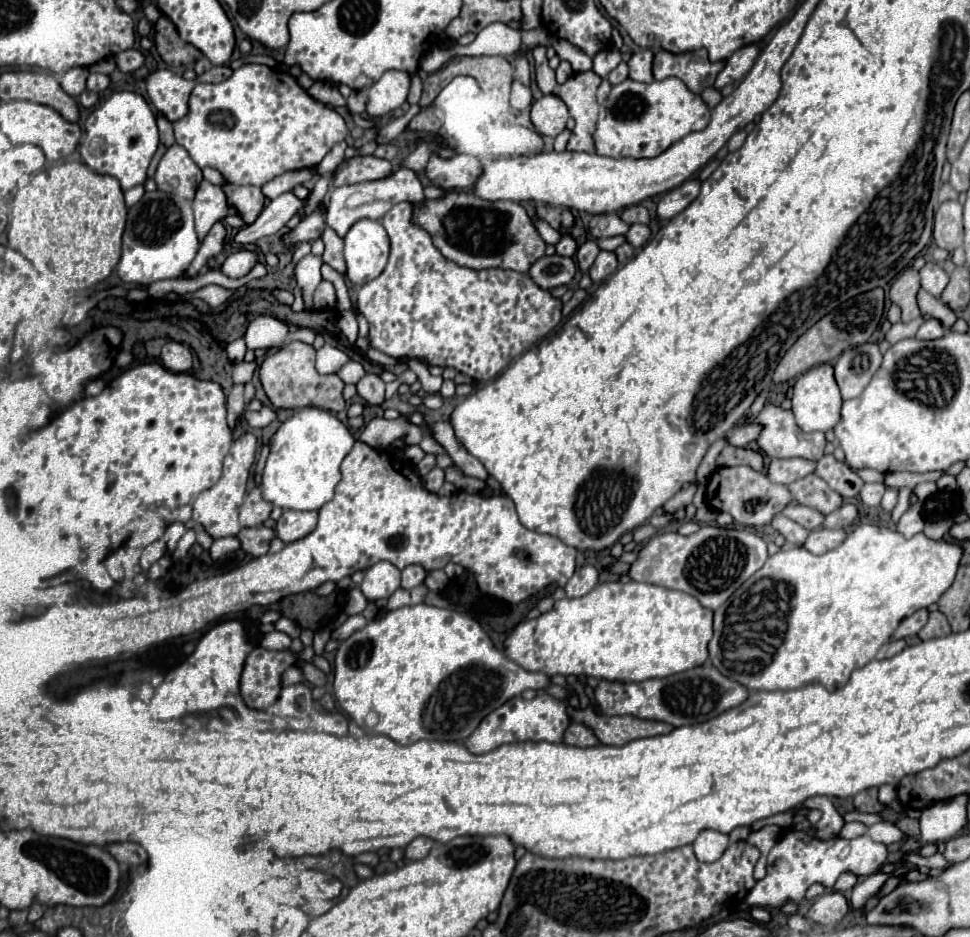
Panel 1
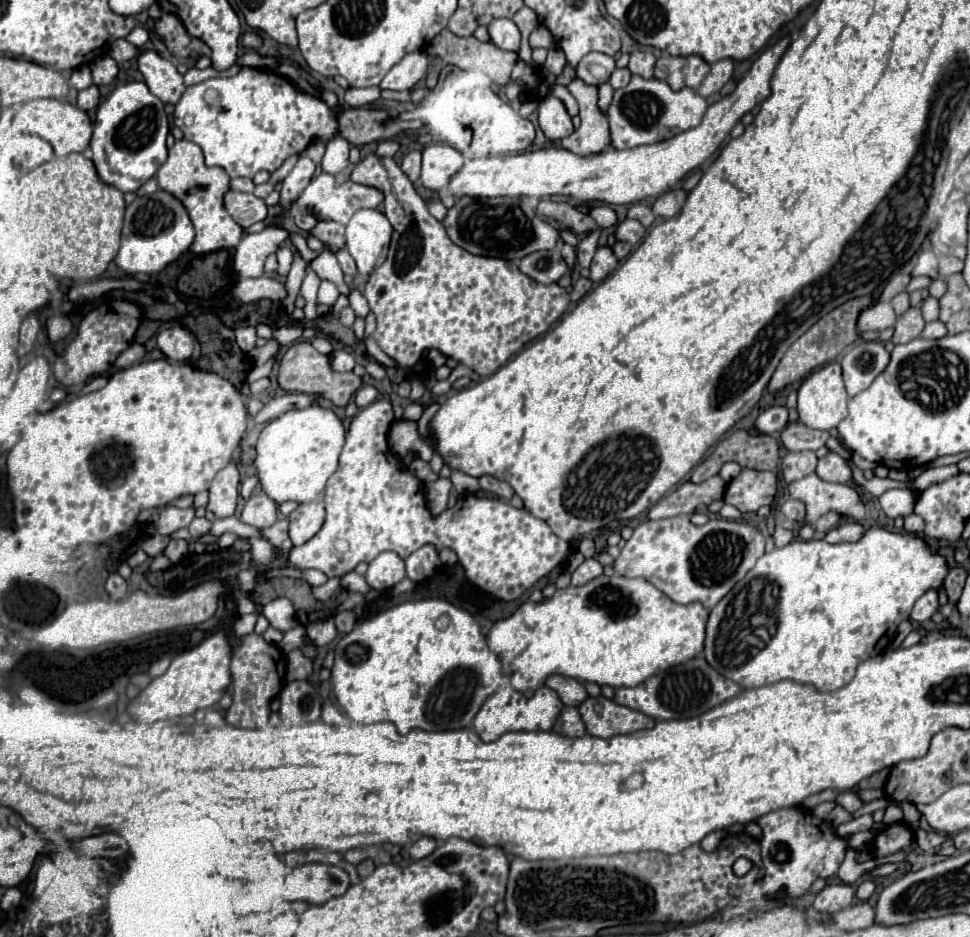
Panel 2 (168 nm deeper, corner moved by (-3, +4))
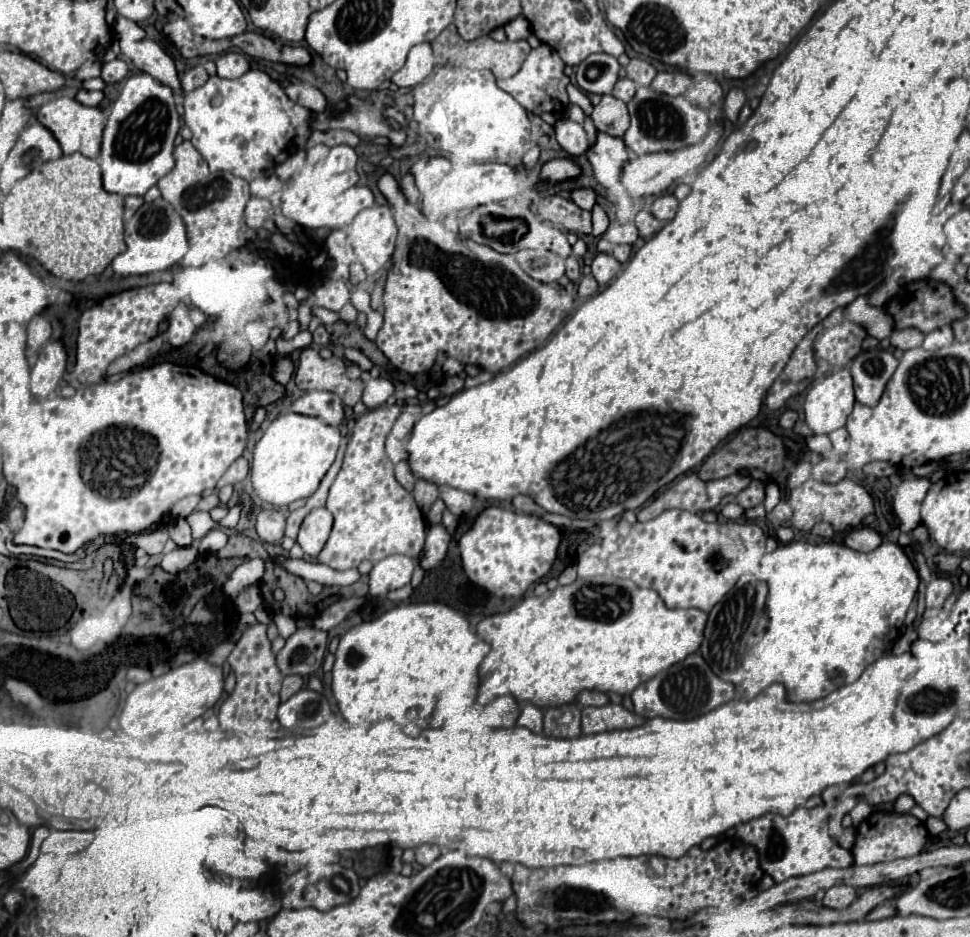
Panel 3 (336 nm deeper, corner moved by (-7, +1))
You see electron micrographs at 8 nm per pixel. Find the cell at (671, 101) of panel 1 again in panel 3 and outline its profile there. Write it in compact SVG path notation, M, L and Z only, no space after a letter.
M638 87L636 95L628 103L630 113L630 127L624 133L626 147L636 155L648 155L658 151L674 151L682 149L686 145L702 141L702 137L708 133L708 113L690 101L680 97L670 97L658 91L652 91L650 87Z

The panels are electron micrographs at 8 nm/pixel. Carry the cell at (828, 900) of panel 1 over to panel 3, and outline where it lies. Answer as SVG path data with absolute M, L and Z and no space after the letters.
M836 885L836 887L830 887L822 899L824 907L830 907L830 909L846 909L848 905L852 905L856 899L856 889L850 887L850 885Z

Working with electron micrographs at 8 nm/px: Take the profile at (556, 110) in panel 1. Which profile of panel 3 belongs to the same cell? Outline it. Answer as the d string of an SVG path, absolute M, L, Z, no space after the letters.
M564 115L556 117L554 131L556 131L556 141L560 143L560 147L564 151L568 151L572 157L582 155L588 149L588 137L586 137L582 125L566 119Z

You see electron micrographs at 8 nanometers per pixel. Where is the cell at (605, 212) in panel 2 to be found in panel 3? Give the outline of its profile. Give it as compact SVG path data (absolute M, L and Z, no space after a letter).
M590 189L574 191L574 193L572 193L572 199L574 199L574 203L576 203L580 209L584 209L584 211L592 211L592 207L596 205L596 195L594 195L594 191L590 191Z

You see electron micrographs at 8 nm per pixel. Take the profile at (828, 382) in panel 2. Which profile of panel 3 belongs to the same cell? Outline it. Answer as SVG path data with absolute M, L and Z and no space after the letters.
M834 371L810 387L804 401L804 421L812 433L828 435L846 425L848 415L854 411L854 403L858 402L850 371Z

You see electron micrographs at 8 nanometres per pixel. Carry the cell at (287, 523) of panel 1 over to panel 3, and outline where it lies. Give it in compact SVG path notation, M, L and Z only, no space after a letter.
M318 507L312 509L302 521L296 541L306 555L316 557L322 551L324 543L328 541L330 531L332 531L332 513L326 507Z

